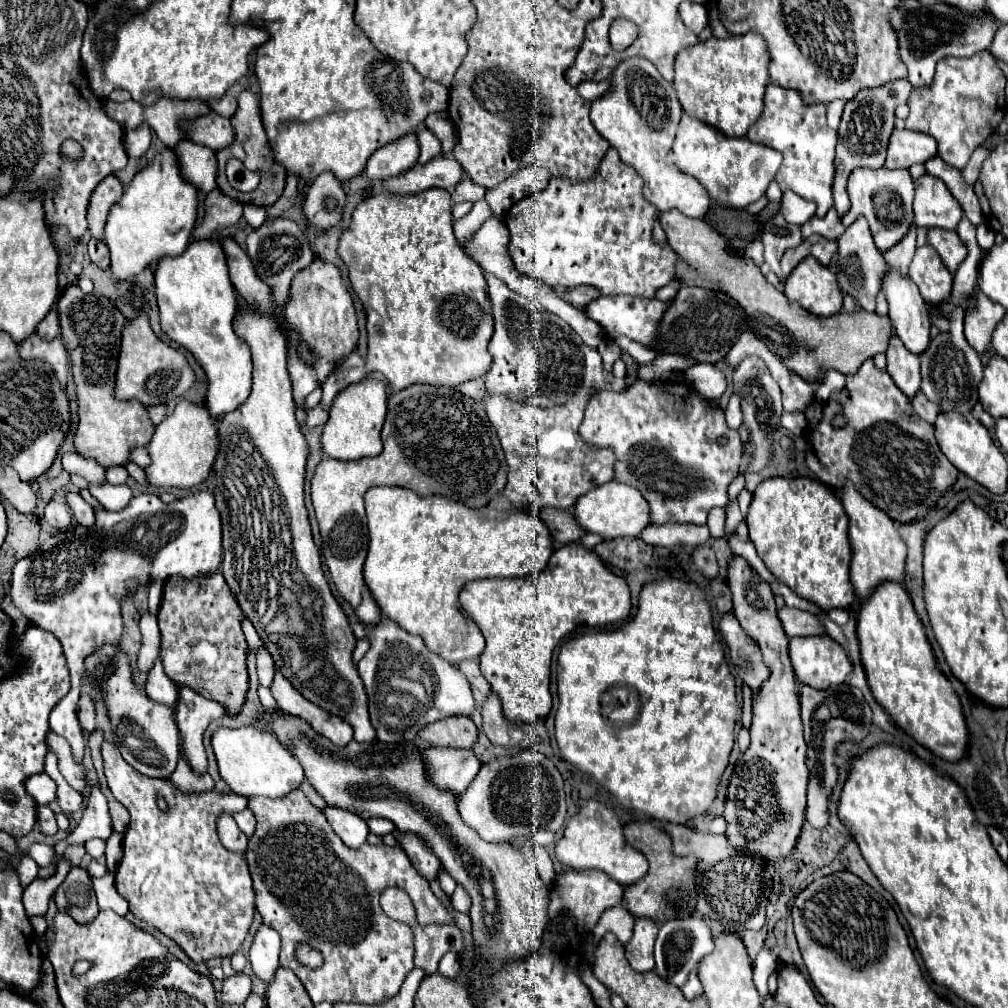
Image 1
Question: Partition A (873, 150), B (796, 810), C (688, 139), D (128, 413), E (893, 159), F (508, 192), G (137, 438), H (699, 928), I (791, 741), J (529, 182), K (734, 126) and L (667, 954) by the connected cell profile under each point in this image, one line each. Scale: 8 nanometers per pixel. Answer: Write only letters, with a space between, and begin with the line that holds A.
A
B I
C
D G
E
F J
H L
K

